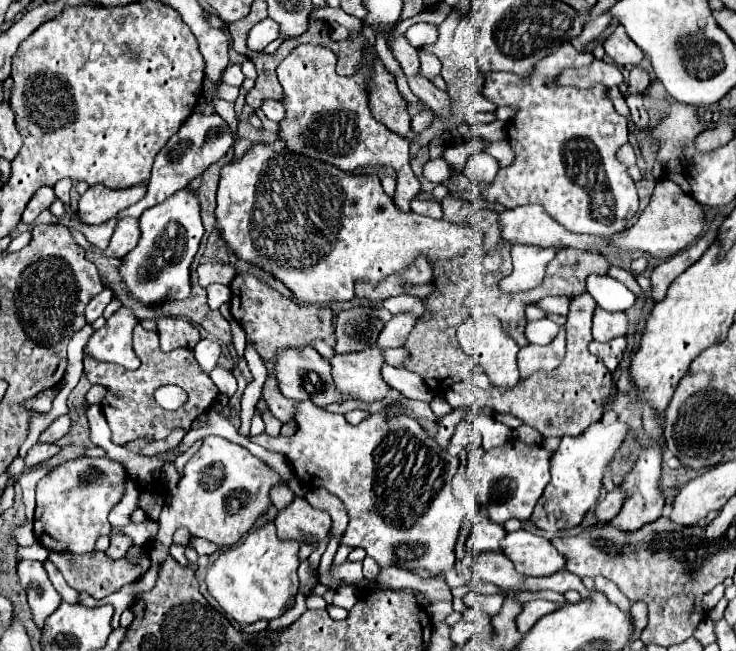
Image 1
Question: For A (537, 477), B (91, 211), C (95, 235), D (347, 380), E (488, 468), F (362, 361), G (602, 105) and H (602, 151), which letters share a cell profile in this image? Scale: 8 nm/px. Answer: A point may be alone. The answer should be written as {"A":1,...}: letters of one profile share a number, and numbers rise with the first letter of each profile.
{"A":1,"B":2,"C":3,"D":4,"E":1,"F":4,"G":5,"H":5}

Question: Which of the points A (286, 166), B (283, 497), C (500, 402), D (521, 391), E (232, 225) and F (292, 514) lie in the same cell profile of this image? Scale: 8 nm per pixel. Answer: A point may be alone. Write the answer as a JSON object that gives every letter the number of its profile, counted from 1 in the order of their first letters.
{"A":1,"B":2,"C":3,"D":3,"E":1,"F":4}

